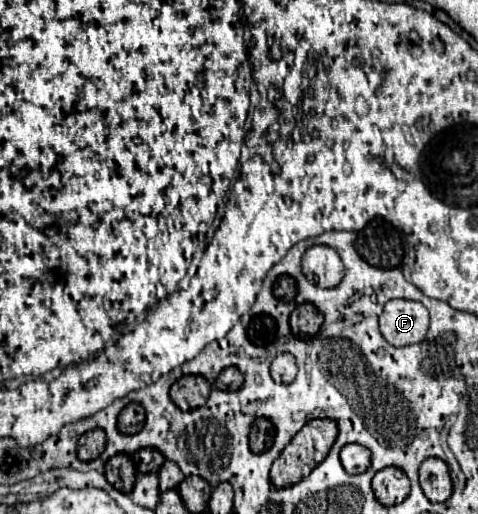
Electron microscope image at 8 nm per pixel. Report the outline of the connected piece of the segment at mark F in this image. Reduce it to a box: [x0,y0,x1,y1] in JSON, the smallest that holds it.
[379,300,429,346]

